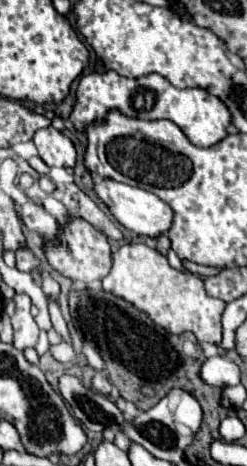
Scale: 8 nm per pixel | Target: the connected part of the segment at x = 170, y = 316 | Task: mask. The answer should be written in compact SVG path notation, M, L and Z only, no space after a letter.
M132 242L120 246L120 250L114 254L112 270L102 280L102 286L106 292L124 298L134 308L146 312L154 324L162 326L170 334L182 334L182 332L194 332L198 342L210 342L220 344L222 342L222 312L226 308L224 302L208 296L200 276L190 272L174 270L166 256L162 256L158 250L148 248L142 242Z

